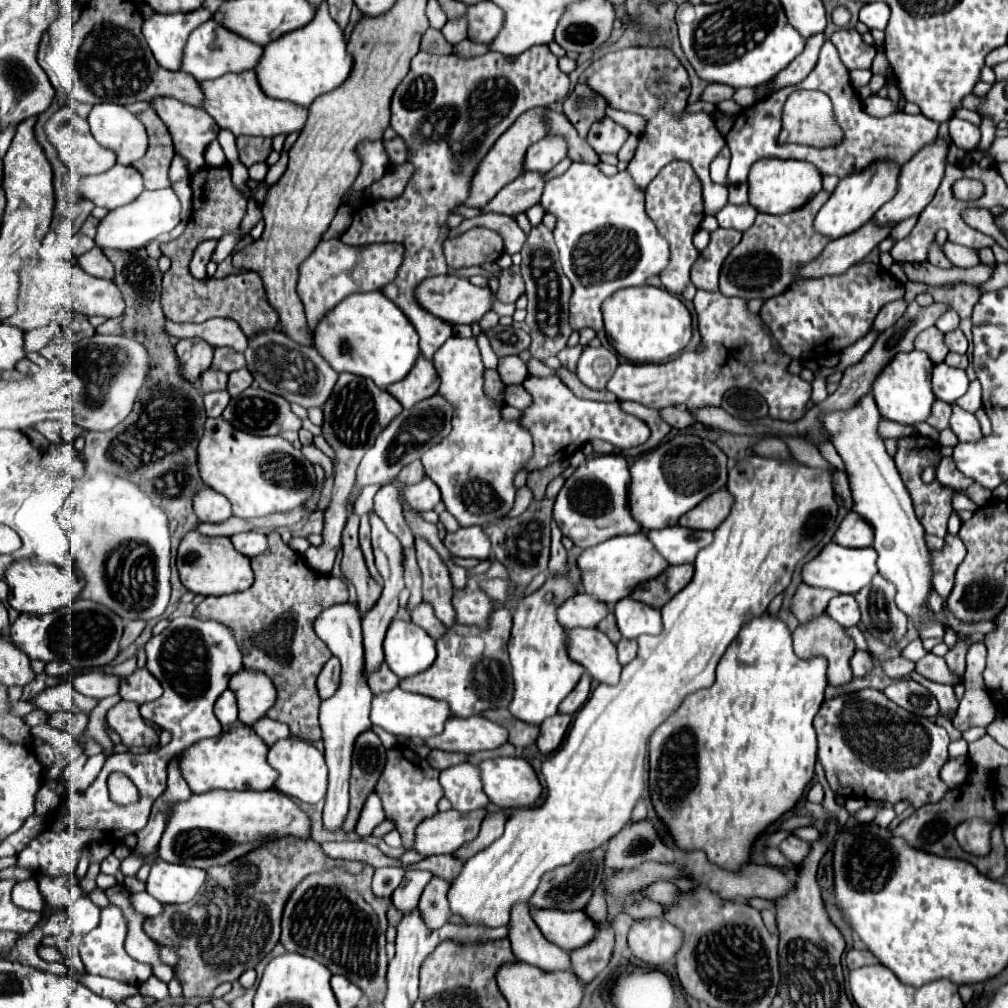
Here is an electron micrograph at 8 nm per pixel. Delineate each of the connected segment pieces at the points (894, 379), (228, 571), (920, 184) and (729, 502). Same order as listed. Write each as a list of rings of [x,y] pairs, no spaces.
[[[918,349],[892,357],[890,365],[886,365],[886,369],[874,379],[876,383],[872,387],[872,395],[876,399],[882,417],[902,425],[926,421],[926,417],[930,415],[930,407],[936,399],[930,387],[930,373],[932,373],[932,361],[926,353]]]
[[[198,531],[186,533],[186,537],[180,543],[176,565],[180,571],[182,585],[200,595],[228,595],[244,591],[252,585],[254,573],[250,567],[250,559],[242,553],[238,553],[228,537],[208,537]]]
[[[936,137],[934,143],[922,147],[904,167],[900,173],[900,187],[898,193],[894,195],[894,199],[890,199],[886,205],[880,207],[880,211],[874,215],[874,221],[878,221],[880,225],[886,223],[900,223],[904,219],[908,219],[910,215],[920,215],[924,211],[924,207],[932,201],[942,177],[944,177],[944,167],[946,167],[946,155],[948,155],[948,147],[950,147],[952,139],[942,139]]]
[[[722,487],[716,493],[712,493],[710,497],[706,497],[692,511],[684,513],[678,523],[682,527],[690,527],[690,529],[710,529],[710,531],[714,531],[728,517],[732,505],[734,505],[734,497],[728,493],[726,487]]]

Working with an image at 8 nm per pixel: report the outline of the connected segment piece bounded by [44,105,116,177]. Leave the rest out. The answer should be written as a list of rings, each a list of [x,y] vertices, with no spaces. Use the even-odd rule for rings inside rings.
[[[68,105],[50,115],[50,119],[44,123],[44,131],[46,131],[48,141],[56,147],[60,161],[68,169],[76,169],[82,177],[104,173],[106,169],[110,169],[116,163],[114,153],[110,149],[104,149],[102,145],[98,145],[98,141],[92,137],[88,121],[78,117],[78,113],[72,107],[68,107]]]

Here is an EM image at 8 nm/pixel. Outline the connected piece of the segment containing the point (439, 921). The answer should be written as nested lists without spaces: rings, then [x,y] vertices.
[[[434,877],[426,885],[426,889],[420,897],[420,913],[422,913],[422,919],[426,921],[426,925],[430,925],[430,929],[442,927],[450,917],[450,905],[448,905],[448,897],[446,897],[448,889],[450,889],[448,881]]]

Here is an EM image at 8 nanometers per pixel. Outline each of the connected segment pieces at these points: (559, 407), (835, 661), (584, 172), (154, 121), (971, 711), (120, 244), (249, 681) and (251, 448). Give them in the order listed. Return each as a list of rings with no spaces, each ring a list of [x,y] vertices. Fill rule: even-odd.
[[[528,375],[522,385],[532,395],[532,405],[524,409],[522,417],[518,419],[520,425],[528,429],[534,439],[534,457],[524,467],[528,473],[536,469],[544,469],[556,461],[562,461],[566,459],[564,455],[574,455],[588,441],[594,441],[594,439],[608,441],[618,449],[630,449],[630,447],[642,445],[650,437],[648,425],[638,421],[638,417],[624,413],[618,401],[600,403],[590,399],[578,399],[558,377]]]
[[[822,615],[820,619],[814,619],[806,625],[798,625],[798,629],[794,631],[794,651],[798,657],[802,659],[810,659],[810,657],[824,657],[828,661],[828,685],[846,685],[852,681],[852,669],[850,669],[850,657],[854,655],[856,647],[854,641],[844,633],[844,627],[838,625],[836,621],[830,621],[828,615]]]
[[[572,163],[570,169],[546,183],[542,193],[542,207],[558,217],[554,227],[554,239],[560,251],[560,261],[566,277],[572,283],[570,297],[570,327],[572,331],[582,331],[586,327],[596,333],[604,329],[602,323],[602,303],[612,293],[624,287],[644,285],[648,277],[658,275],[668,265],[668,243],[658,235],[656,225],[644,211],[644,191],[634,185],[628,171],[620,171],[614,177],[606,177],[598,167],[588,163]]]
[[[152,109],[140,111],[136,113],[136,117],[144,123],[148,131],[150,147],[148,153],[134,163],[134,167],[142,173],[144,187],[154,189],[154,185],[164,185],[164,169],[170,167],[172,159],[172,141],[168,129]]]
[[[972,643],[966,653],[966,673],[964,673],[964,697],[952,719],[952,725],[958,731],[970,727],[986,727],[996,717],[996,705],[992,703],[988,689],[982,681],[982,669],[986,665],[986,647],[982,643]]]
[[[170,187],[158,191],[142,191],[142,195],[138,195],[130,205],[108,211],[108,215],[100,219],[100,223],[96,225],[94,243],[100,249],[124,249],[124,251],[136,249],[152,241],[160,233],[172,231],[178,223],[180,223],[180,201]]]
[[[240,669],[230,679],[230,689],[238,701],[238,719],[246,725],[264,717],[276,701],[274,683],[266,677],[266,673],[254,673],[252,669]]]
[[[208,417],[202,441],[198,441],[198,467],[202,481],[230,499],[232,513],[242,519],[284,513],[304,505],[316,491],[314,467],[300,449],[294,449],[280,435],[258,437],[234,429],[222,417]]]

